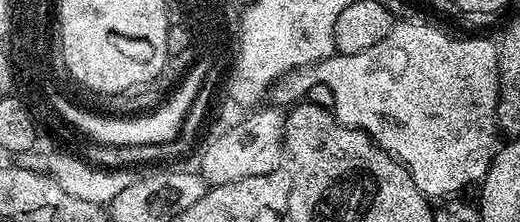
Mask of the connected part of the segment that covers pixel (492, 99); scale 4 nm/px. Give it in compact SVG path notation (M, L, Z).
M397 21L385 38L378 40L370 48L353 54L333 54L330 58L323 58L321 62L315 63L307 71L309 83L321 82L330 88L334 94L332 110L335 113L336 121L351 130L363 132L380 146L389 156L396 159L401 166L408 170L412 182L420 190L421 194L429 200L447 199L449 196L456 196L463 186L471 182L480 184L487 175L488 166L491 164L494 155L492 148L492 130L494 134L494 119L496 117L496 90L494 89L494 71L498 66L498 50L495 45L491 46L484 38L451 38L444 30L431 26L428 22L400 22Z

